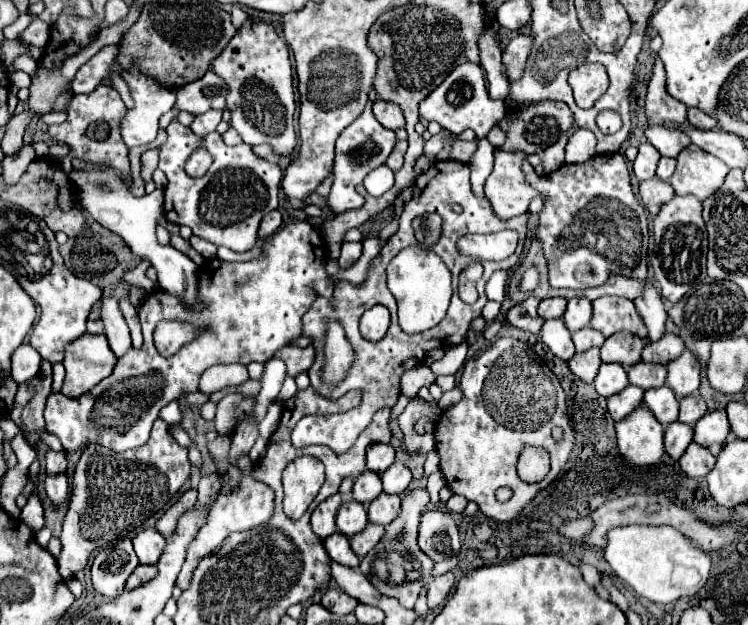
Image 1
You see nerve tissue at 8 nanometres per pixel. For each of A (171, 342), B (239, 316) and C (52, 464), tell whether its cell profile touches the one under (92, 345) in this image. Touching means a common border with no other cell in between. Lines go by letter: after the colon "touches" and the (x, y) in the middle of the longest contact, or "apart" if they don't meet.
A: apart
B: touches (93, 386)
C: apart

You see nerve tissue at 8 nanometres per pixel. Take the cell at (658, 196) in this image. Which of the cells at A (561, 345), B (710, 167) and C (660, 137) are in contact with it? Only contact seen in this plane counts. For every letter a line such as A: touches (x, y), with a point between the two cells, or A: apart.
A: apart
B: touches (671, 187)
C: apart

